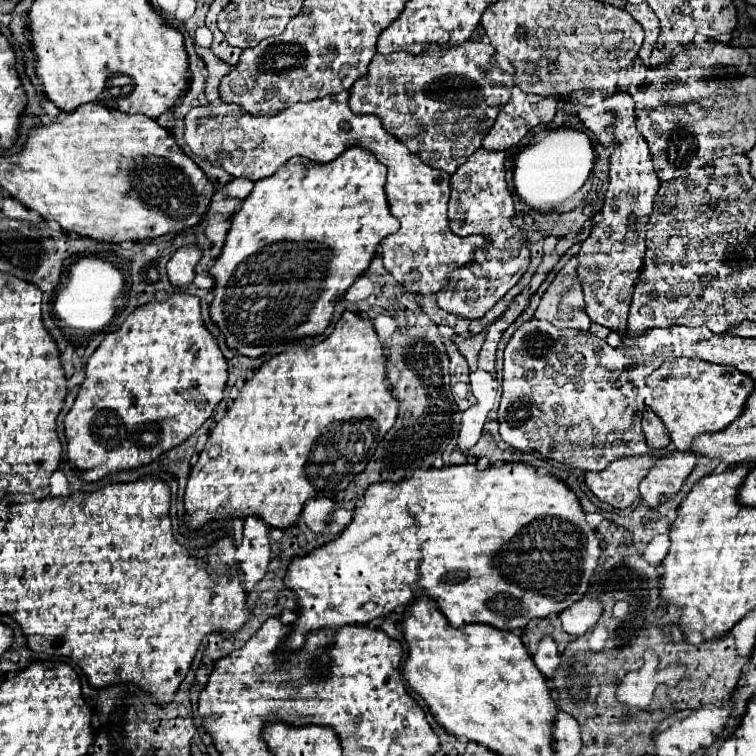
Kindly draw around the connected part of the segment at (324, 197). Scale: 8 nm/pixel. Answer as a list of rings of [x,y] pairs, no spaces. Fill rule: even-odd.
[[[359,147],[345,149],[335,161],[329,161],[327,165],[315,165],[315,161],[303,161],[299,157],[291,157],[291,161],[287,161],[287,165],[275,171],[271,177],[255,181],[253,191],[249,193],[247,199],[243,199],[241,211],[237,211],[231,219],[231,227],[229,227],[223,251],[215,259],[213,267],[209,269],[211,277],[215,279],[215,299],[211,301],[211,319],[219,325],[221,333],[225,335],[227,345],[247,357],[265,355],[269,347],[285,343],[285,341],[301,339],[307,335],[321,335],[333,317],[335,303],[345,295],[349,285],[367,271],[379,241],[385,235],[395,233],[397,229],[399,229],[399,219],[391,215],[389,205],[387,205],[387,195],[385,195],[385,165],[379,163],[369,149],[359,149]]]

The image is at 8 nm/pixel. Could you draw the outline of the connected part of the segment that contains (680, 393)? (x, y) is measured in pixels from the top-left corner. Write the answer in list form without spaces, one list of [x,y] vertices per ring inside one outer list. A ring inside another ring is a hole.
[[[685,357],[663,363],[645,381],[645,405],[667,425],[671,441],[679,451],[689,451],[703,433],[715,433],[731,425],[745,409],[755,381],[731,365],[711,365],[709,361],[687,361]]]

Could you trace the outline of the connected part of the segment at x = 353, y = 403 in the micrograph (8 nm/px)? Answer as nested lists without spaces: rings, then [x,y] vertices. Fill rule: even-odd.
[[[343,311],[327,339],[315,345],[299,343],[291,351],[283,351],[263,361],[263,365],[243,385],[237,399],[227,409],[227,415],[217,421],[209,433],[207,445],[189,473],[185,487],[185,523],[189,529],[197,529],[207,521],[225,515],[257,515],[267,521],[267,525],[285,529],[297,523],[307,499],[333,497],[343,491],[353,477],[367,467],[379,441],[397,419],[397,397],[393,395],[393,389],[387,387],[385,379],[387,369],[383,345],[373,323],[353,311]],[[211,447],[219,447],[217,457],[209,455]]]

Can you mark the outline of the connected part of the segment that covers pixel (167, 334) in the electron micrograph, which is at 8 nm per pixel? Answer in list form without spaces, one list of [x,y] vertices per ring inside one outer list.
[[[169,293],[163,301],[151,301],[151,303],[145,303],[141,307],[137,307],[135,311],[131,311],[129,317],[125,319],[125,323],[117,331],[105,335],[101,345],[89,357],[89,361],[85,365],[85,373],[87,375],[85,375],[85,381],[83,381],[79,393],[77,393],[77,399],[75,399],[71,411],[65,417],[67,457],[71,461],[71,467],[87,471],[87,473],[79,475],[85,481],[97,481],[97,479],[101,479],[101,477],[105,477],[105,475],[109,475],[113,471],[125,471],[125,469],[135,469],[139,465],[147,465],[147,463],[155,461],[161,453],[165,453],[171,447],[183,443],[191,433],[195,433],[203,425],[205,419],[211,417],[213,409],[223,399],[223,389],[225,389],[227,375],[229,375],[227,373],[227,361],[225,361],[215,337],[209,333],[209,329],[203,323],[203,317],[201,317],[201,311],[199,311],[199,297],[191,295],[191,293]]]

